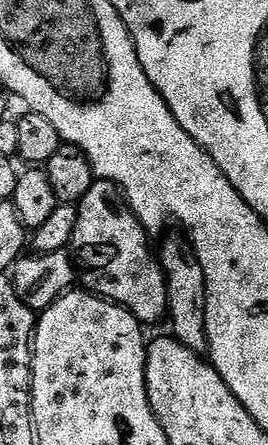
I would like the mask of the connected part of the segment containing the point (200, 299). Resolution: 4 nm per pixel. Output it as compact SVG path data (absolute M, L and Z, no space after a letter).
M186 234L171 235L163 243L163 252L157 258L163 265L163 276L167 278L167 309L173 337L190 351L200 353L208 350L207 342L207 278L199 256Z

